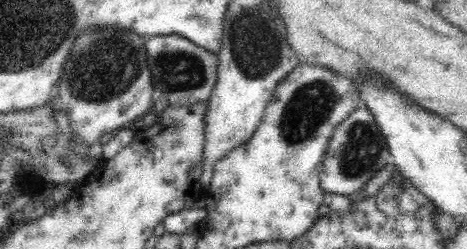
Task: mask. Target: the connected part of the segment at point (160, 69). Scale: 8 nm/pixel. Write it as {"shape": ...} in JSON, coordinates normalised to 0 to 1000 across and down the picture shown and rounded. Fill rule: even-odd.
{"shape":[[[377,137],[328,145],[308,157],[313,173],[315,265],[328,313],[328,365],[340,341],[358,390],[362,426],[383,430],[422,410],[443,410],[467,293],[467,221],[418,185],[405,161]]]}

